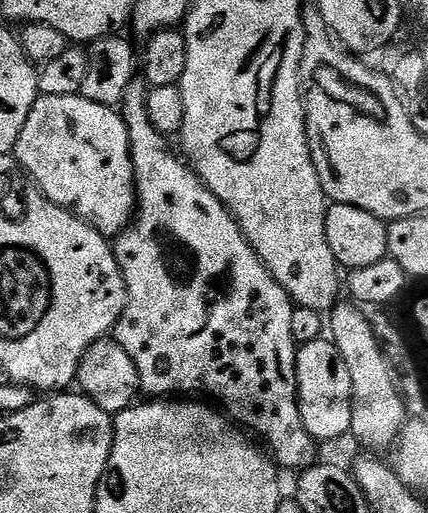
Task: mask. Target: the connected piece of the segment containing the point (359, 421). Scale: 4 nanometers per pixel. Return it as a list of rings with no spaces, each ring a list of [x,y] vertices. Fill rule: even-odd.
[[[338,304],[333,307],[327,326],[331,331],[331,341],[339,348],[351,372],[353,389],[353,411],[351,412],[351,434],[362,442],[369,452],[385,452],[400,439],[401,427],[407,421],[405,400],[401,392],[395,371],[385,356],[379,341],[378,331],[365,319],[366,311],[356,305]],[[357,309],[357,310],[356,310]],[[365,313],[365,314],[364,314]],[[333,330],[333,334],[332,334]]]

